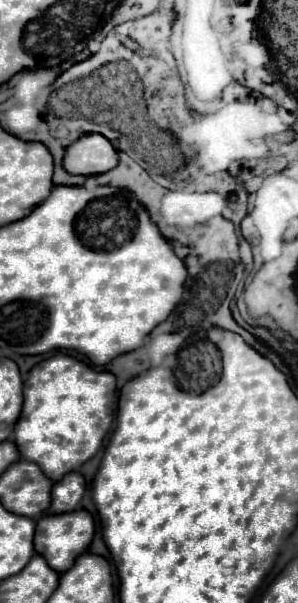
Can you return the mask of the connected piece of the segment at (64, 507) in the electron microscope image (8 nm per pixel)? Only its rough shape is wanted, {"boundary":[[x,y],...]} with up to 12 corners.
{"boundary":[[66,474],[52,486],[48,514],[72,512],[84,494],[84,478]]}

